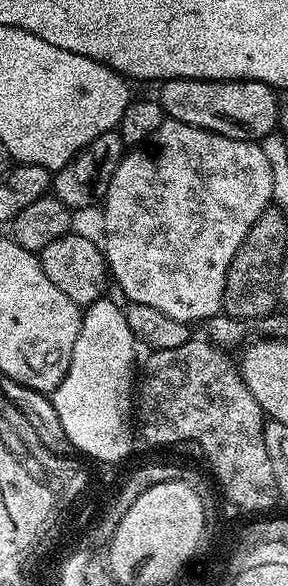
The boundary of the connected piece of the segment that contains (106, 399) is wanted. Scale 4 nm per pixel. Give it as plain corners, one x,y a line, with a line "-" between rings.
103,296
86,306
80,320
78,340
74,340
74,348
70,356
70,368
66,368
66,376
62,384
53,390
50,397
58,412
58,420
62,420
62,428
66,432
73,451
78,450
86,455
93,449
93,459
109,458
124,454
128,450
128,411
134,406
134,376
132,369
136,366
136,350
138,343
130,332
130,324
126,324
123,309

